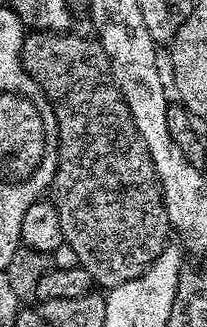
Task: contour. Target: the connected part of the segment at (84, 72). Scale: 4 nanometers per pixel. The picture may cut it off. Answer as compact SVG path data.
M31 32L23 39L23 57L29 60L29 73L43 87L44 92L47 93L47 99L55 108L55 115L59 117L59 163L55 179L51 181L49 187L49 198L57 208L57 216L61 216L64 243L69 248L73 248L73 252L77 252L79 265L85 268L85 272L89 272L92 283L96 287L117 288L129 280L143 277L143 273L151 267L155 257L161 253L164 246L168 245L167 208L163 204L163 190L159 187L159 178L155 175L149 152L133 124L133 116L129 116L129 108L121 96L119 87L115 84L115 77L111 74L111 65L101 44L94 37L78 38L75 32Z

